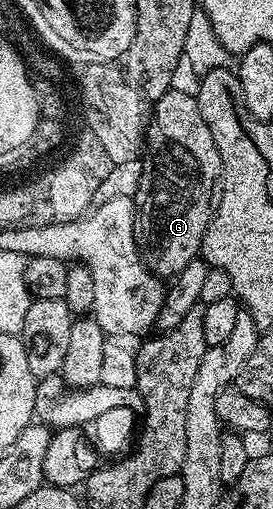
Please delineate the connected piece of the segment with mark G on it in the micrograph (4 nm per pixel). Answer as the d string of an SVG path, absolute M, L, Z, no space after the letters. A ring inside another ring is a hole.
M172 87L153 103L153 120L147 126L143 174L135 203L135 243L150 273L173 279L200 256L203 236L219 206L223 179L221 155L194 96Z

